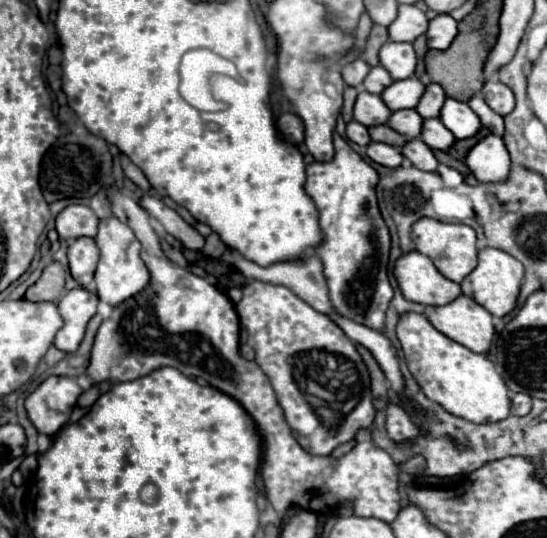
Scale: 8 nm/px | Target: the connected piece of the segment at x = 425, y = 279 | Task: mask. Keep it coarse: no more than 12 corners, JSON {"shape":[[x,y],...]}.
{"shape":[[403,253],[393,267],[403,297],[445,305],[461,295],[433,261]]}

